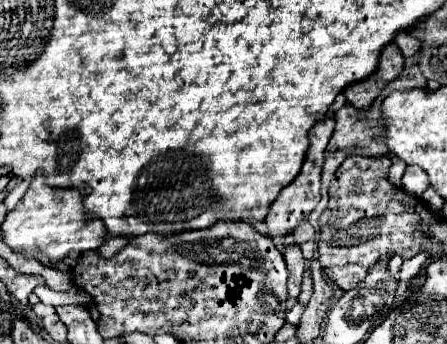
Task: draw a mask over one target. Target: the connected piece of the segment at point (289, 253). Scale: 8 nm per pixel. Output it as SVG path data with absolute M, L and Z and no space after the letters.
M288 245L284 249L284 261L288 265L290 277L288 277L288 293L290 297L298 297L300 293L300 283L302 283L302 273L304 273L304 257L298 245Z

